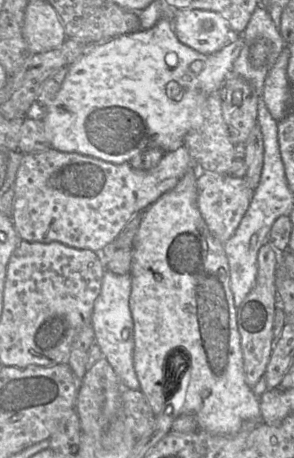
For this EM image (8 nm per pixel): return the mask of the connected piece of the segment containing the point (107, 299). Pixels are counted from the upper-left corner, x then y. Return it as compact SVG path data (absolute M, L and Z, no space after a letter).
M105 270L101 290L94 302L91 325L95 334L95 343L118 376L123 388L140 389L134 362L134 324L129 307L131 293L130 274L118 275Z

